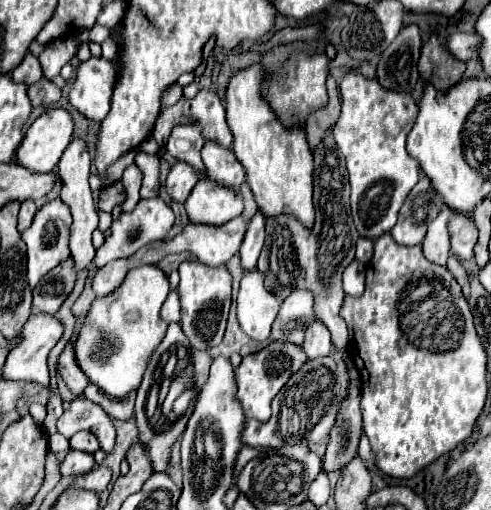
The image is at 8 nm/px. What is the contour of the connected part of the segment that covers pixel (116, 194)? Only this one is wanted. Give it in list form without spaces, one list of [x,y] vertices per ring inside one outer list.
[[[118,183],[116,187],[104,187],[98,193],[98,209],[100,211],[112,211],[112,207],[122,203],[124,199],[126,199],[126,195],[124,195],[122,183]]]

